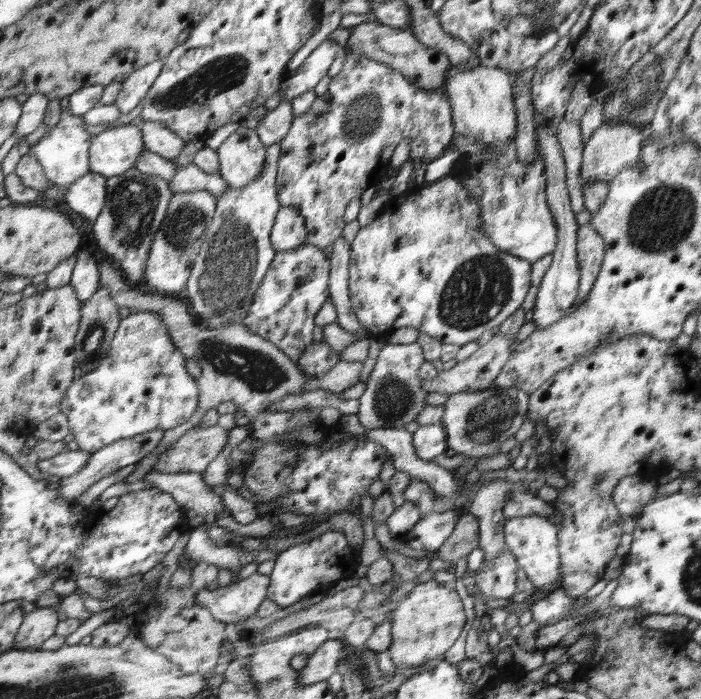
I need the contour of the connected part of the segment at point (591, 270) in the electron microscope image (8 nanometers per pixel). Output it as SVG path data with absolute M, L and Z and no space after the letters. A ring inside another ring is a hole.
M582 225L577 232L577 251L581 280L576 301L583 302L595 286L605 256L604 239L592 225Z

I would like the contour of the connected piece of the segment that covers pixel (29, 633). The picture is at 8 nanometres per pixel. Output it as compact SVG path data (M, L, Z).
M40 607L27 614L17 636L16 648L40 650L41 646L57 635L60 616L51 607Z

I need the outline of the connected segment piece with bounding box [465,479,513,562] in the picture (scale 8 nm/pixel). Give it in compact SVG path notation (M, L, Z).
M492 480L482 487L471 502L465 507L469 514L474 515L480 523L479 547L484 552L484 561L491 562L493 558L503 553L505 547L504 524L506 518L503 507L506 493L513 484L508 480Z

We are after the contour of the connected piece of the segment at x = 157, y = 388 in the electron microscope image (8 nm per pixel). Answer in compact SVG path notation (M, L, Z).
M132 311L120 320L107 355L95 364L84 367L85 372L74 380L62 403L62 413L68 415L71 432L79 448L92 454L120 439L130 439L155 428L168 430L186 423L197 412L201 402L198 378L188 374L186 359L185 353L174 345L172 332L168 333L168 326L162 322L160 313Z

